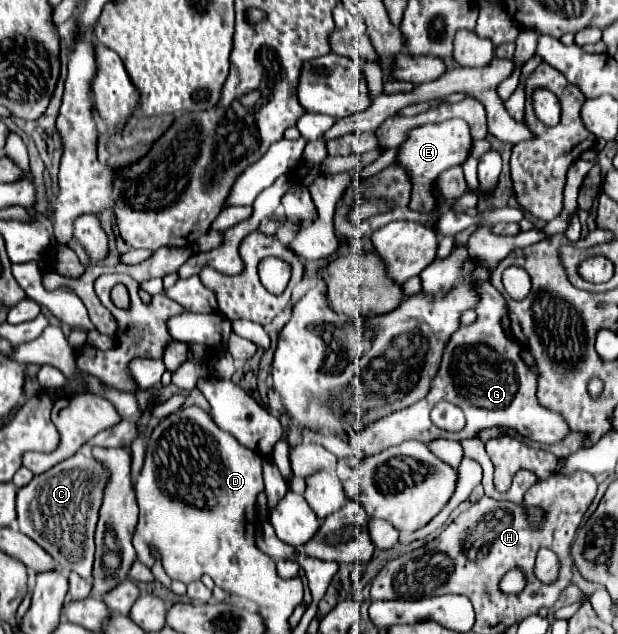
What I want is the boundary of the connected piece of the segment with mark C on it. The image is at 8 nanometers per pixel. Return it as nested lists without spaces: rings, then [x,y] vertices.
[[[78,451],[70,459],[54,465],[50,471],[34,475],[26,487],[18,489],[18,529],[50,553],[60,569],[74,571],[82,579],[90,581],[94,563],[94,527],[98,523],[104,489],[106,467],[102,467],[94,457],[86,457]]]

